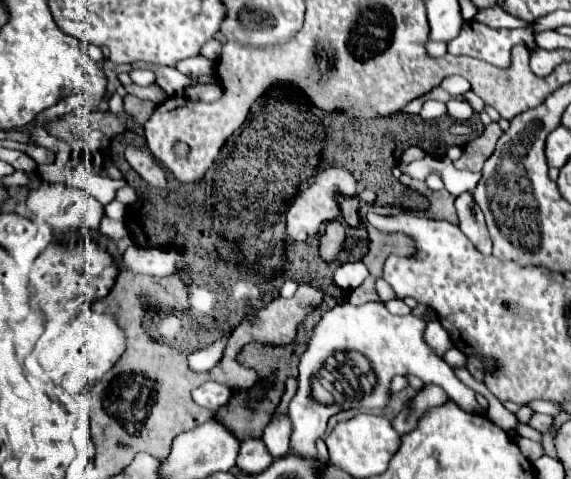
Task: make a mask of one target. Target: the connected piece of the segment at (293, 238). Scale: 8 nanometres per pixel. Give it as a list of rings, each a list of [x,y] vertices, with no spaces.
[[[325,169],[317,181],[307,189],[298,194],[291,202],[286,211],[286,234],[287,242],[291,245],[305,243],[310,236],[316,235],[319,231],[319,225],[325,221],[333,221],[341,217],[339,201],[337,197],[353,197],[357,191],[357,181],[353,175],[345,169]]]

